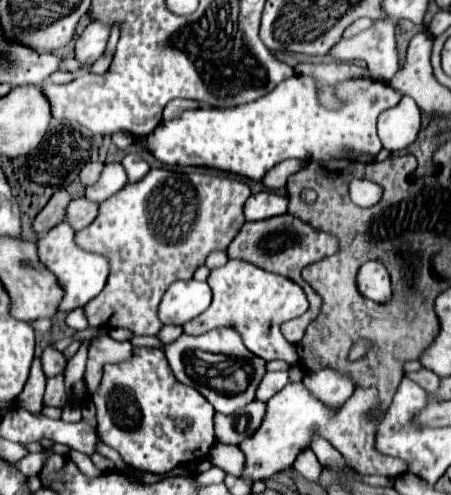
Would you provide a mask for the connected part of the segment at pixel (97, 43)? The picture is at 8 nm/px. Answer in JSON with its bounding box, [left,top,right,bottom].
[76,20,110,64]

